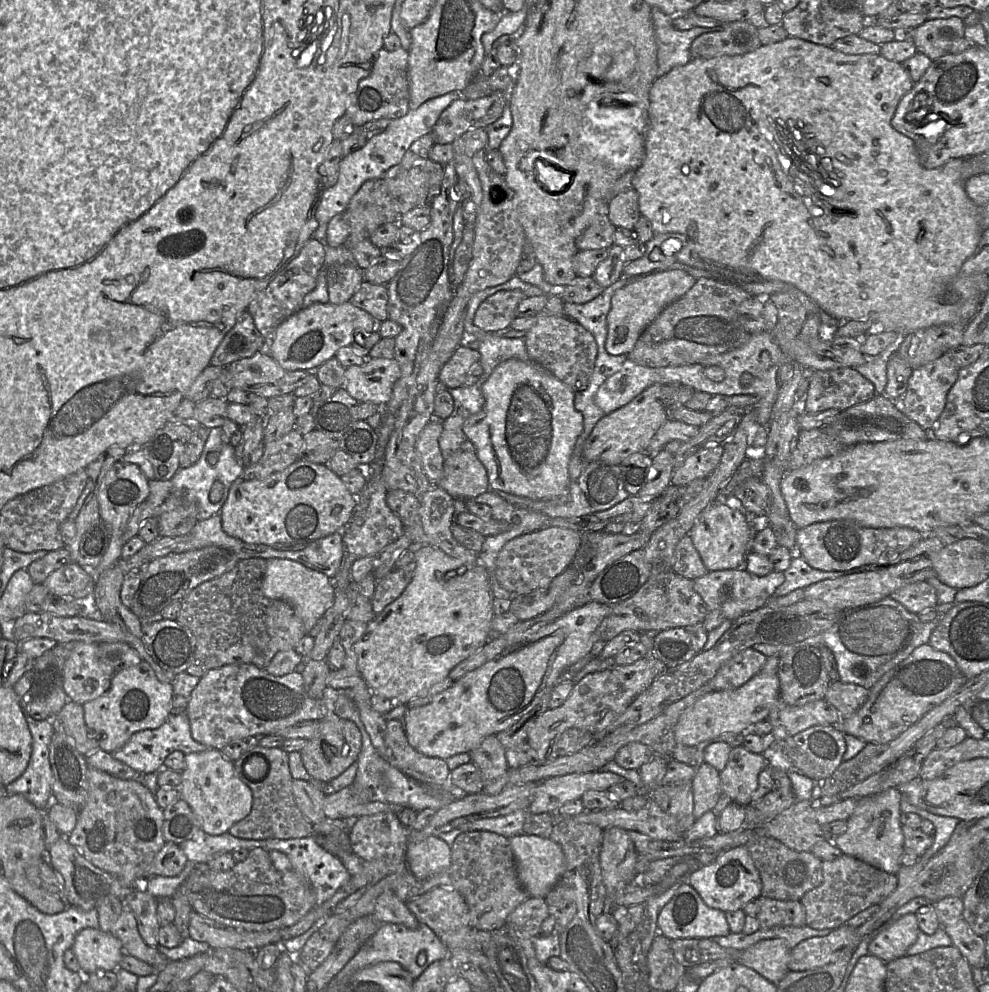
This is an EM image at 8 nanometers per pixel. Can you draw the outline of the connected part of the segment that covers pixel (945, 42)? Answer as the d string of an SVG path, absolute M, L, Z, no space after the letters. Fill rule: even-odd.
M958 17L926 20L914 28L913 42L917 52L932 61L948 53L954 42L964 37L965 23Z

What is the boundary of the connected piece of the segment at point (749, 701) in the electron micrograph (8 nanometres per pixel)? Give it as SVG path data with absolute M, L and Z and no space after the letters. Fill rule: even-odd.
M760 672L736 689L708 692L682 712L674 728L675 741L685 746L696 746L725 733L746 733L754 724L767 718L778 699L777 674Z

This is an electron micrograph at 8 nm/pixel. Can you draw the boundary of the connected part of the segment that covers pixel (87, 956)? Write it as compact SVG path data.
M85 928L78 932L71 948L83 975L115 971L124 955L120 940L100 928Z

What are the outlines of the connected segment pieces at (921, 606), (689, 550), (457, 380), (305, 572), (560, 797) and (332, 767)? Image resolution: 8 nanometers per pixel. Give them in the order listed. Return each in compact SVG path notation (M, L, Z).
M927 581L915 582L903 586L894 591L889 597L915 614L938 605L936 591Z
M689 535L681 538L675 547L672 570L678 575L691 580L708 573Z
M461 345L443 365L438 381L444 383L448 389L461 387L470 368L478 362L480 362L478 350Z
M270 558L266 560L266 571L261 590L267 598L288 602L302 620L306 634L324 615L334 599L334 587L331 579L321 572L289 559Z
M601 771L551 777L538 783L528 810L535 815L558 813L564 804L581 799L586 791L607 791L624 780L613 772Z
M334 713L324 716L319 722L316 736L309 739L300 754L309 775L324 783L329 783L356 762L362 748L362 736L357 725Z

